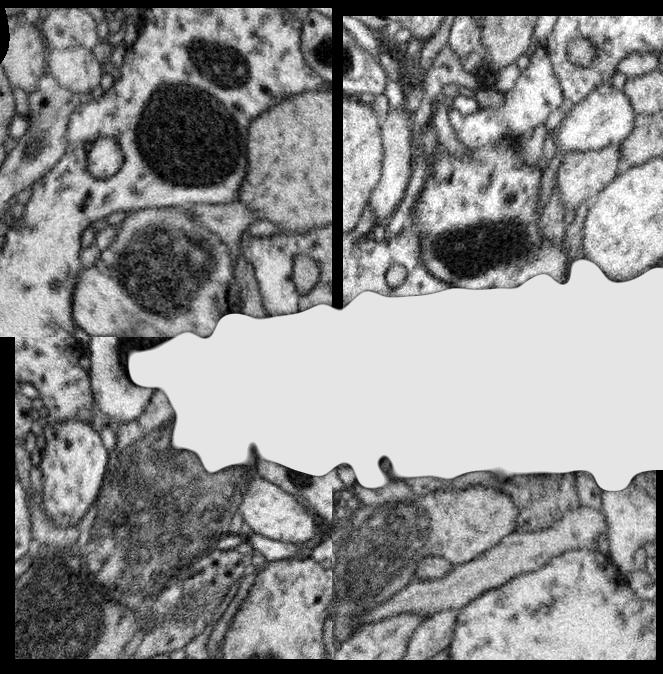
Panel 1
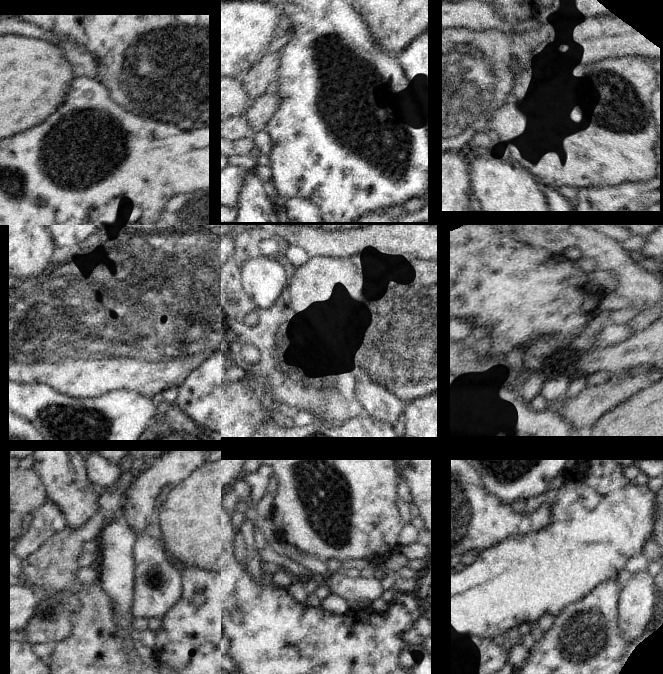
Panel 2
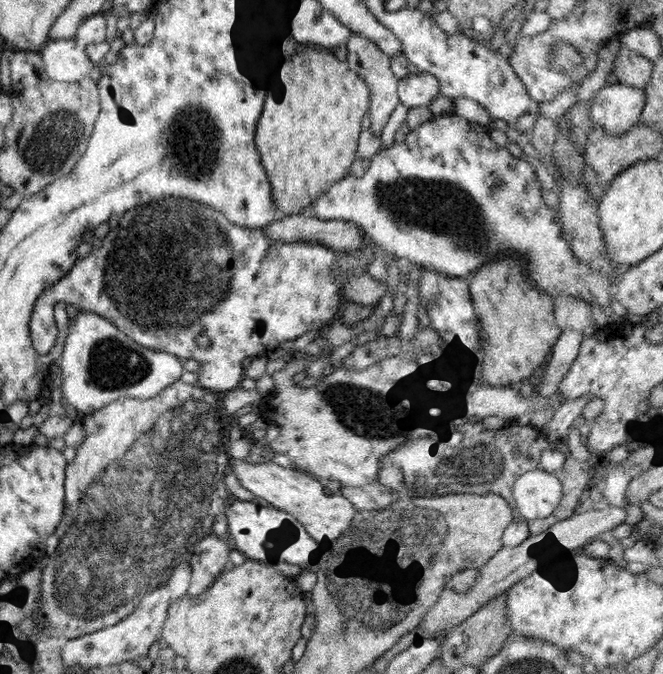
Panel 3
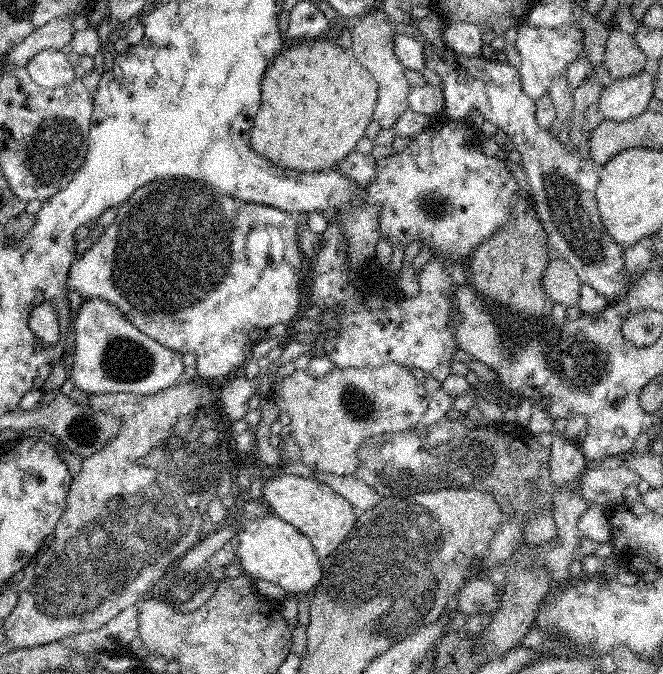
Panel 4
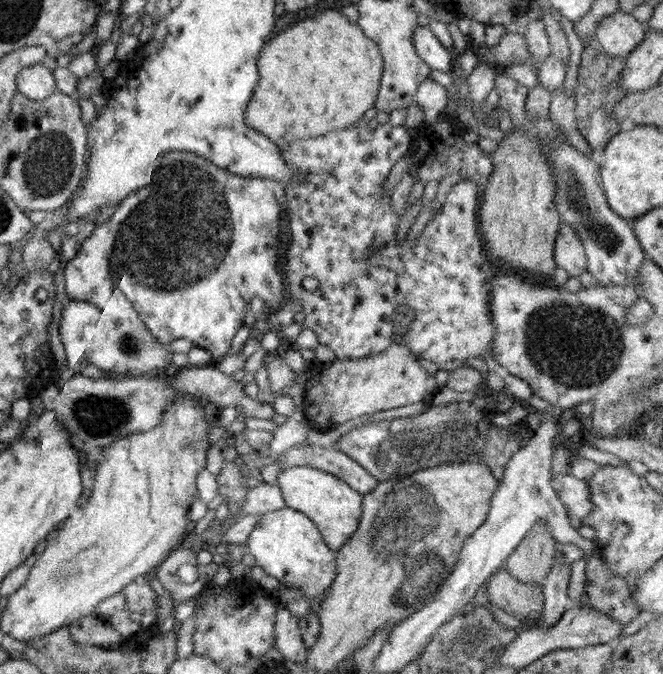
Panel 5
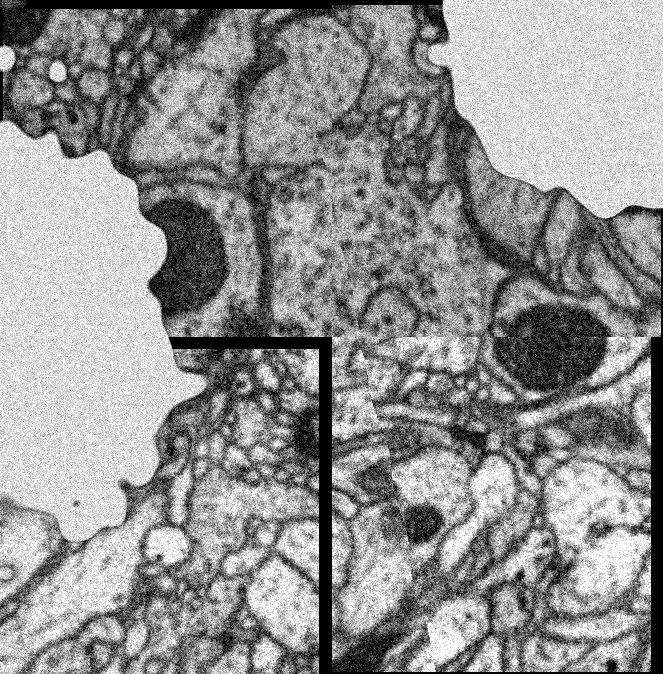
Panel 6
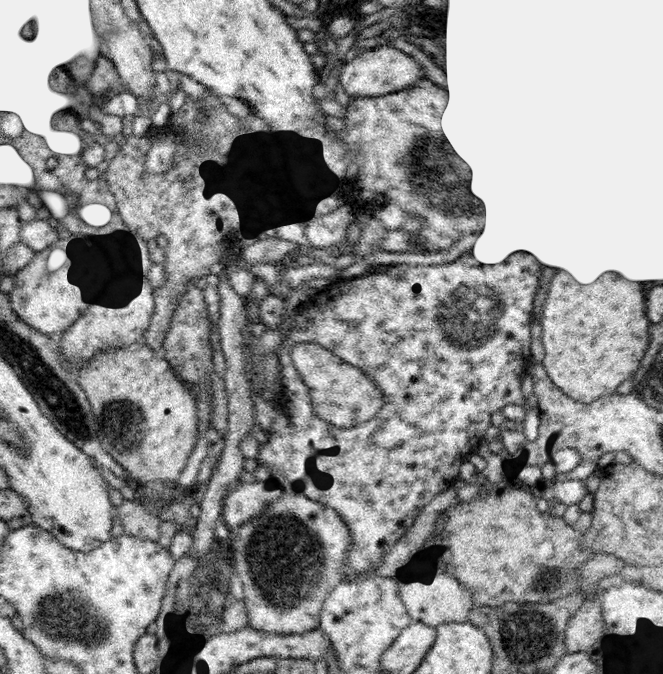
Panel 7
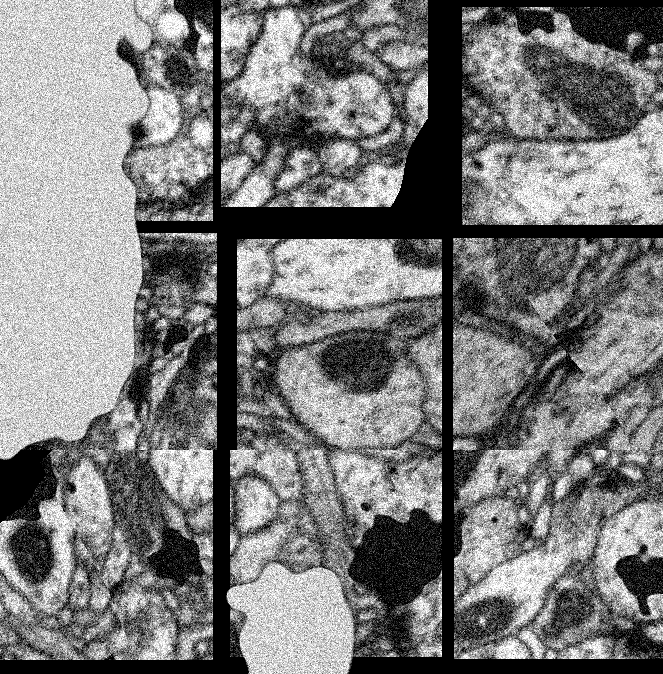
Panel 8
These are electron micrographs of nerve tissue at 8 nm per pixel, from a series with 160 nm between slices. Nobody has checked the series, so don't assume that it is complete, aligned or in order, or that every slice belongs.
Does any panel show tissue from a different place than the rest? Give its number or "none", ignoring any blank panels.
none

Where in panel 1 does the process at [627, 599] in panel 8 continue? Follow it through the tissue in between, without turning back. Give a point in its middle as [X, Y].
[308, 160]

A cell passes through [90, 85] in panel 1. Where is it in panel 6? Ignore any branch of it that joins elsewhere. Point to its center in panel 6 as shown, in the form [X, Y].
[27, 90]

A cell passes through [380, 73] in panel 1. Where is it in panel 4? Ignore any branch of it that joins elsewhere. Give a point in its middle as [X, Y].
[307, 21]

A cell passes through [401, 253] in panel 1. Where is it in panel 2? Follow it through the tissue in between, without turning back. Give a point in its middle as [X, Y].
[159, 65]

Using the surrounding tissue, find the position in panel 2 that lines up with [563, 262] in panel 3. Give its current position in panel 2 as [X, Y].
[302, 39]

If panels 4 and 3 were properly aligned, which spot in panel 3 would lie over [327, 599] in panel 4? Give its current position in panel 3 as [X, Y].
[329, 583]

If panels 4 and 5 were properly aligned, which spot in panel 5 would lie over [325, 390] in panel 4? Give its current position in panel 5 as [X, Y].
[330, 375]

